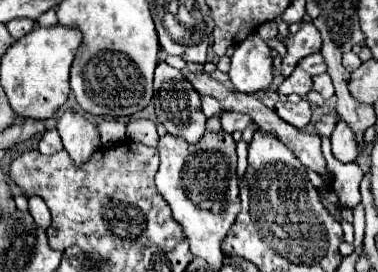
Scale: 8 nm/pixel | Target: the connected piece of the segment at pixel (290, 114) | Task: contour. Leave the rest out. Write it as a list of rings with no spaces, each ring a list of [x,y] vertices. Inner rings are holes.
[[[306,99],[298,101],[298,103],[278,101],[274,111],[278,113],[278,117],[282,117],[286,123],[294,125],[296,129],[304,129],[310,123],[310,103]]]

